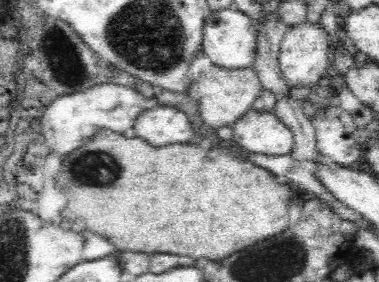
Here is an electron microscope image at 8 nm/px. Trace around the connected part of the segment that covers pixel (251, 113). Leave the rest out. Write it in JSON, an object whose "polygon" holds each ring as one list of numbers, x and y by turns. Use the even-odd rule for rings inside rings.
{"polygon":[[250,108,244,117,235,121,229,141,234,140,235,147,241,151,248,150,250,154,264,154,268,156,281,156,290,154,294,145,293,133,282,120,278,120,274,112,260,113]]}

